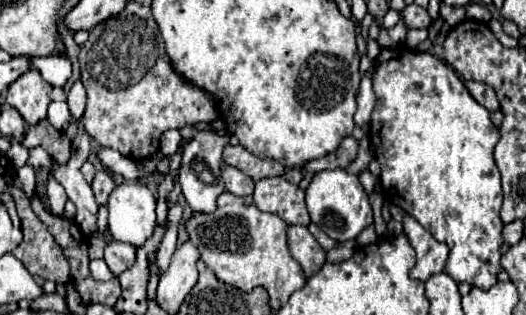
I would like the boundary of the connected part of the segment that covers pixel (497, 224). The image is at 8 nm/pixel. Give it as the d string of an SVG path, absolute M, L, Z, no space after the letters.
M404 46L380 48L380 54L376 56L374 92L378 96L378 104L372 112L370 142L374 156L382 166L380 180L384 196L412 214L438 242L446 242L450 246L446 272L456 282L468 282L480 288L496 284L496 274L502 270L500 246L504 224L500 220L502 184L494 162L494 146L500 134L490 122L490 112L470 96L456 70L444 60L428 52L412 54L412 50Z

